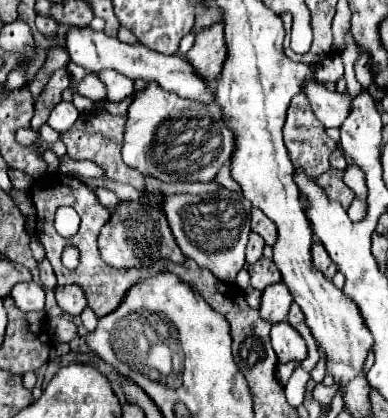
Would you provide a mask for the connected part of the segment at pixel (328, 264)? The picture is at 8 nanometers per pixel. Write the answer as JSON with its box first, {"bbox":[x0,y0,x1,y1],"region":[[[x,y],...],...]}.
{"bbox":[312,242,338,280],"region":[[[320,242],[312,244],[312,264],[316,266],[316,270],[320,270],[328,280],[334,278],[334,274],[338,272],[338,266],[332,262],[332,258],[328,256],[326,248]]]}

